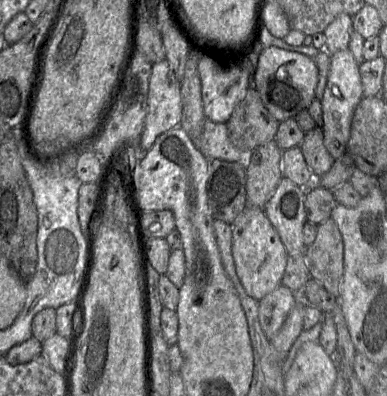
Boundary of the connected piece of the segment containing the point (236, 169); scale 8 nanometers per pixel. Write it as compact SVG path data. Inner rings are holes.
M209 160L207 200L213 219L232 224L248 206L243 162Z

